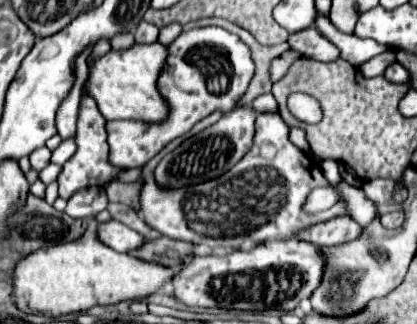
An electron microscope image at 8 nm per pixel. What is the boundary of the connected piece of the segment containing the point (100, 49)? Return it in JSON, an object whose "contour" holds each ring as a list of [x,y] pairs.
{"contour":[[[105,39],[99,40],[95,44],[89,57],[87,58],[88,65],[92,64],[92,62],[96,60],[96,58],[100,58],[100,56],[106,54],[106,52],[108,52],[110,49],[111,49],[110,41]]]}

